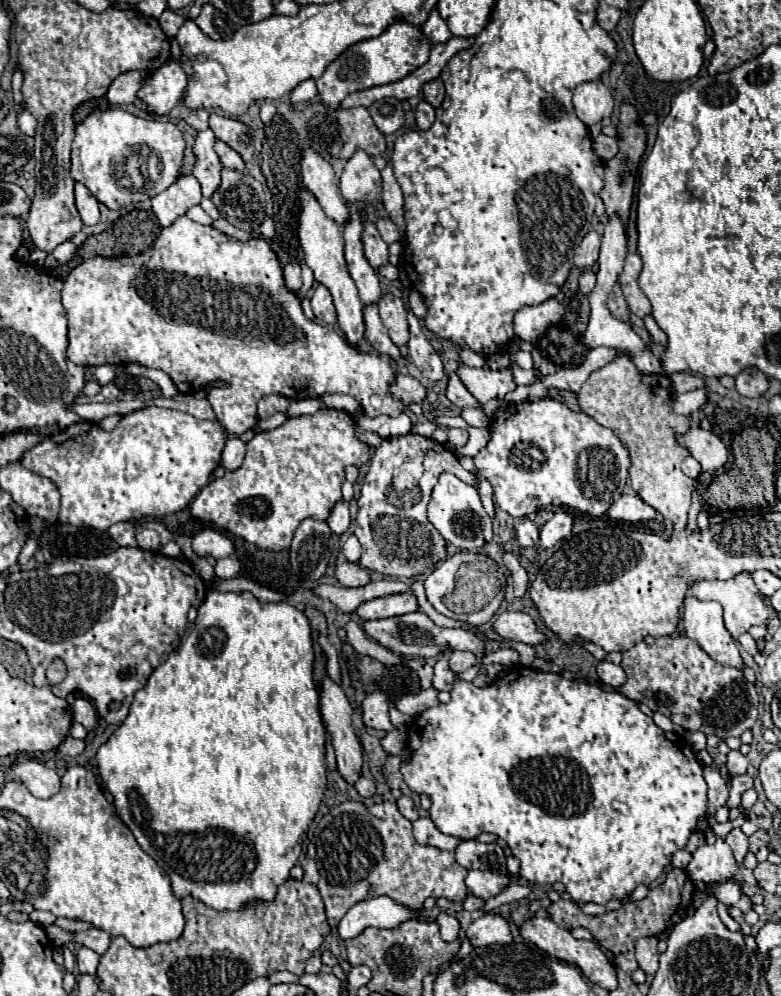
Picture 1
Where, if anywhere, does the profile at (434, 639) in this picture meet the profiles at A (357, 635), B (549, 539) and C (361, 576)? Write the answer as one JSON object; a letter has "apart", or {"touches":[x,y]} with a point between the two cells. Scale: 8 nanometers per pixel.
{"A":{"touches":[389,650]},"B":"apart","C":"apart"}

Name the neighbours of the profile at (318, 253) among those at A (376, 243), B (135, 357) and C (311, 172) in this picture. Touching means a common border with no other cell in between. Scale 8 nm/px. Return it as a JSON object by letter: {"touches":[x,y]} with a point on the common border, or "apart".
{"A":"apart","B":{"touches":[348,342]},"C":{"touches":[321,206]}}

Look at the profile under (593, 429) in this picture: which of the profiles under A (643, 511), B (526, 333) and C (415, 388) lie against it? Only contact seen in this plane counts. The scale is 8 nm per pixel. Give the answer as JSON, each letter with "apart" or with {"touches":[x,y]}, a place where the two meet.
{"A":{"touches":[612,504]},"B":"apart","C":"apart"}

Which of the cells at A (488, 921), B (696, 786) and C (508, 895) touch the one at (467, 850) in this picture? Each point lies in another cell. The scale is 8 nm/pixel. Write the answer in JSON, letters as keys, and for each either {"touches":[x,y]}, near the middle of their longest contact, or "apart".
{"A":"apart","B":{"touches":[468,839]},"C":"apart"}

